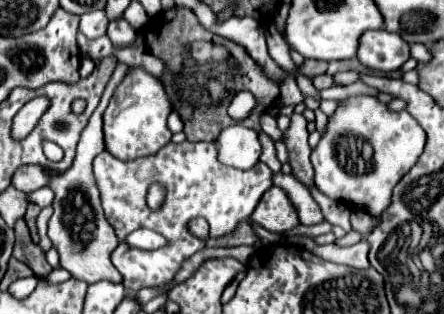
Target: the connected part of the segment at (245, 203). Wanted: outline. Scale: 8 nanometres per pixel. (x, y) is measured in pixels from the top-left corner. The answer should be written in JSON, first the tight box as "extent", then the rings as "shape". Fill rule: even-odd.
{"extent":[94,143,272,293],"shape":[[[168,143],[152,157],[140,157],[136,161],[120,161],[108,151],[102,151],[94,159],[94,177],[100,189],[102,207],[108,223],[114,227],[120,245],[112,253],[114,267],[124,277],[124,287],[130,293],[140,291],[142,287],[164,287],[168,285],[182,263],[192,257],[196,251],[206,247],[204,239],[188,233],[186,223],[196,217],[204,217],[210,225],[210,237],[220,237],[236,229],[236,225],[252,215],[260,197],[272,187],[272,169],[266,163],[242,171],[228,167],[218,161],[218,151],[214,143]],[[150,183],[162,183],[168,191],[166,203],[160,211],[150,211],[146,205],[146,191]],[[148,227],[166,237],[166,245],[154,251],[142,251],[128,247],[124,239],[140,229]]]}

